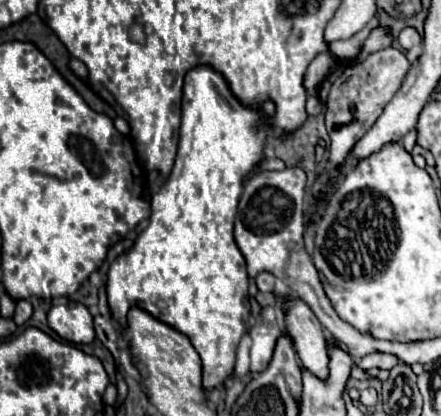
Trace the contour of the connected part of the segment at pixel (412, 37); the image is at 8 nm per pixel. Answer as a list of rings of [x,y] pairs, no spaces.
[[[405,28],[401,34],[399,34],[399,44],[403,50],[411,50],[413,46],[417,46],[421,42],[419,34],[415,28]]]

